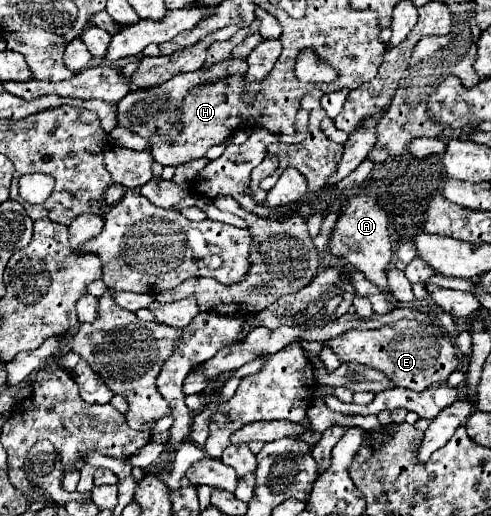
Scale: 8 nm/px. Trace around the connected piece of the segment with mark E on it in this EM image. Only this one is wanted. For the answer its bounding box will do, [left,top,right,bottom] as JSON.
[327,320,459,392]

